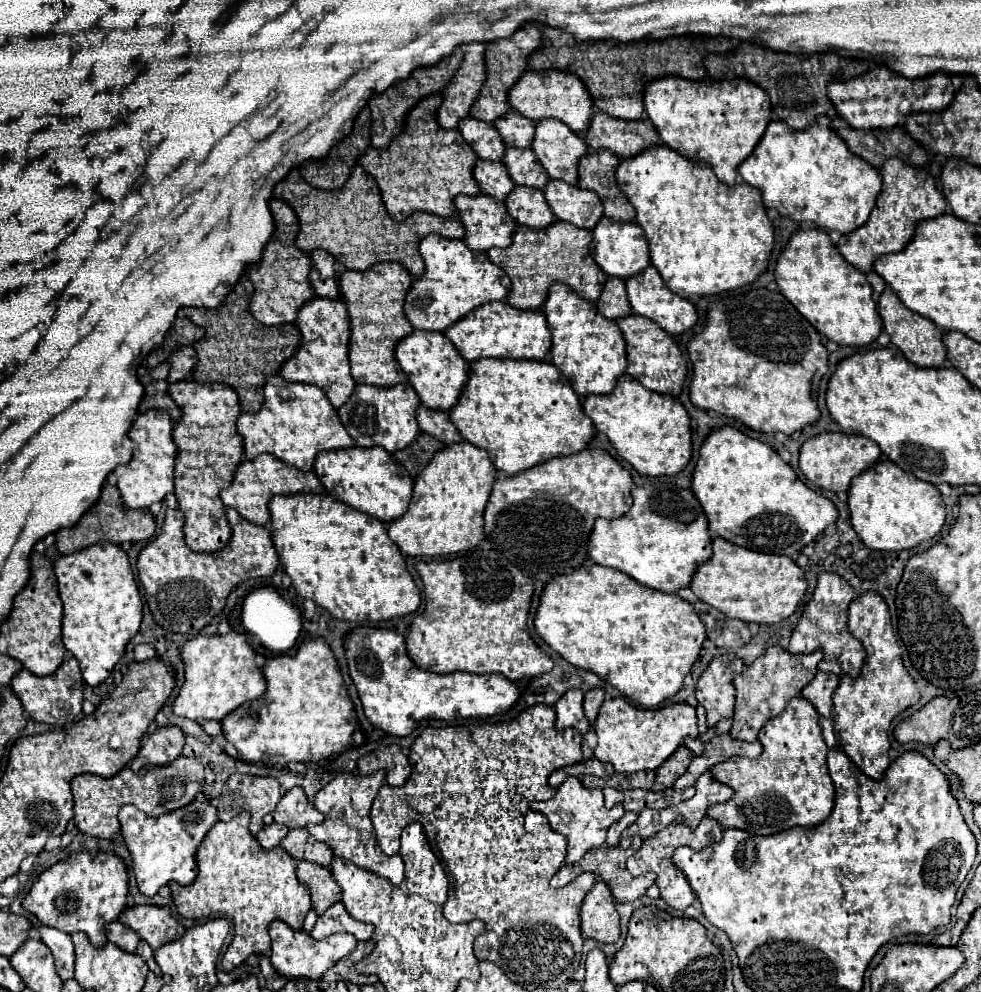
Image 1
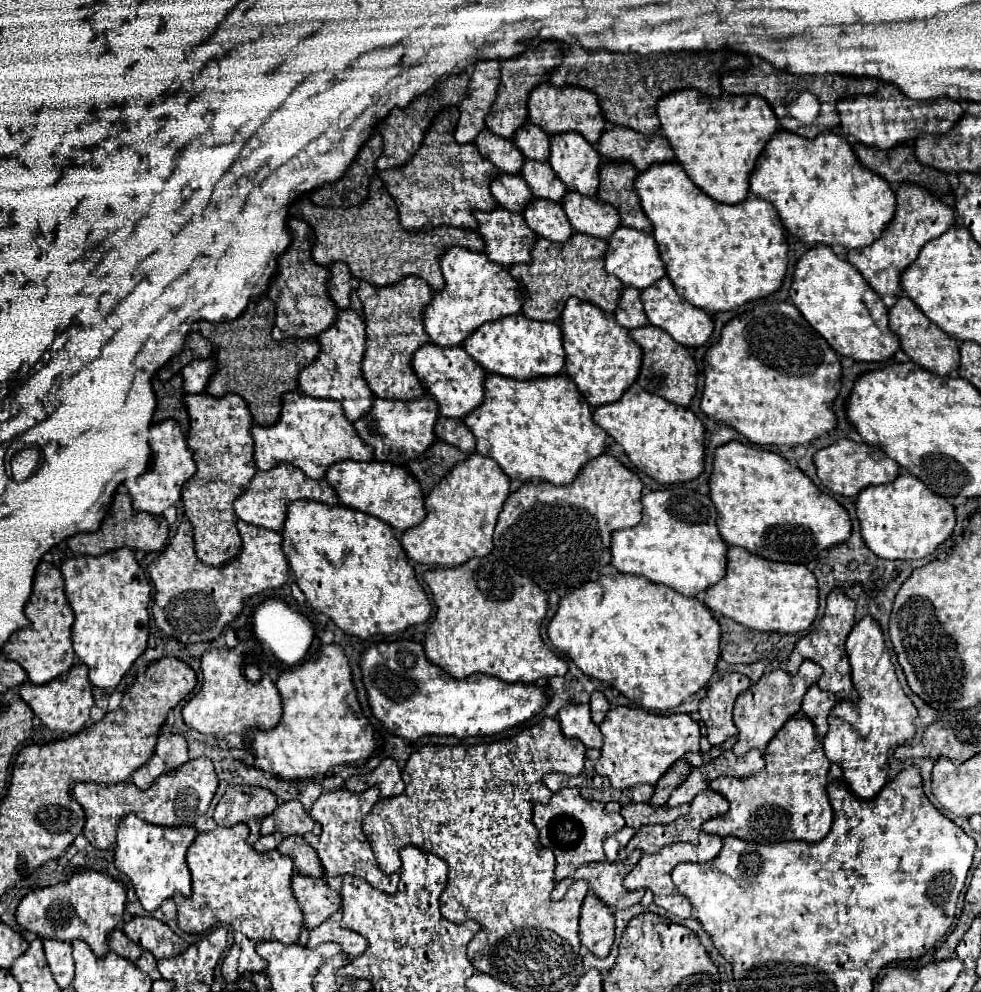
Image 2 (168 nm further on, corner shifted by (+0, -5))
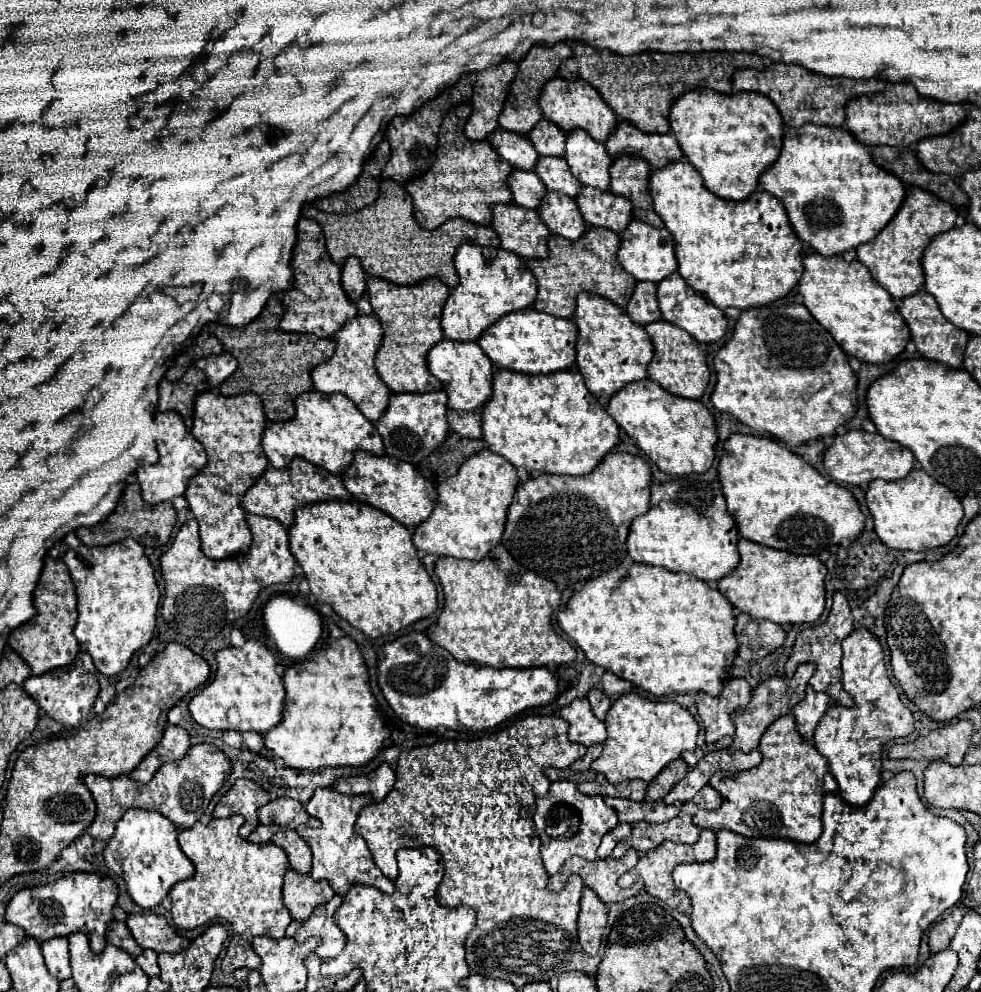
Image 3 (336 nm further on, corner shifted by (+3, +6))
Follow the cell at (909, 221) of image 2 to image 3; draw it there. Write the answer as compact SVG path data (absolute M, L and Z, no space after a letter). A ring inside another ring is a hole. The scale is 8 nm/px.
M908 189L908 195L894 215L894 219L878 233L878 237L870 243L864 243L856 249L858 261L864 263L874 279L896 299L914 295L924 285L924 271L922 271L922 253L928 243L952 229L956 225L956 209L950 203L940 201L936 195L922 191L922 189Z

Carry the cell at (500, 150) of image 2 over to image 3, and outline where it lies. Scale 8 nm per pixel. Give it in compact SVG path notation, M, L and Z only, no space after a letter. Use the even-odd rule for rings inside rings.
M498 129L488 137L488 141L496 149L496 153L502 159L506 159L514 169L532 171L536 167L536 157L540 157L540 155L532 147L532 141L526 135Z

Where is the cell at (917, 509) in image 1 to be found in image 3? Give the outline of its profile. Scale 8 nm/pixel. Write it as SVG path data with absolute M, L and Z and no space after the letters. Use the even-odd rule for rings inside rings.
M922 469L910 471L910 475L900 481L872 481L866 491L866 503L880 541L892 549L924 551L944 547L954 539L956 527L964 517L958 497Z

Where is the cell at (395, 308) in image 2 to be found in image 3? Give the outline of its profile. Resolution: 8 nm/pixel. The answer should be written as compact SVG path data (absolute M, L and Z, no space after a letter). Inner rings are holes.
M368 277L366 285L374 315L380 319L384 329L384 343L376 355L376 369L388 389L392 393L430 393L442 389L442 383L428 371L426 355L438 341L444 339L440 315L450 289L440 279L428 279L420 285L400 287L380 277Z

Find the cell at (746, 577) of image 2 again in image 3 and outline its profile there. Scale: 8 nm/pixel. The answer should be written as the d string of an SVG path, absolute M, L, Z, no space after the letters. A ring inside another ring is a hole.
M740 539L740 565L718 581L718 591L742 613L780 625L814 623L826 605L826 565L816 555L794 555Z

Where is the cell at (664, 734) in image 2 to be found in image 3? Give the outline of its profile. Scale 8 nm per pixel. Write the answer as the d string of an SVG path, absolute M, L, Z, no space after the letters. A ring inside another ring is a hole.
M636 693L622 695L606 715L606 729L608 739L602 745L602 755L590 767L604 773L614 785L632 779L652 781L670 761L678 759L682 751L696 749L698 723L684 707L672 701L648 701Z

